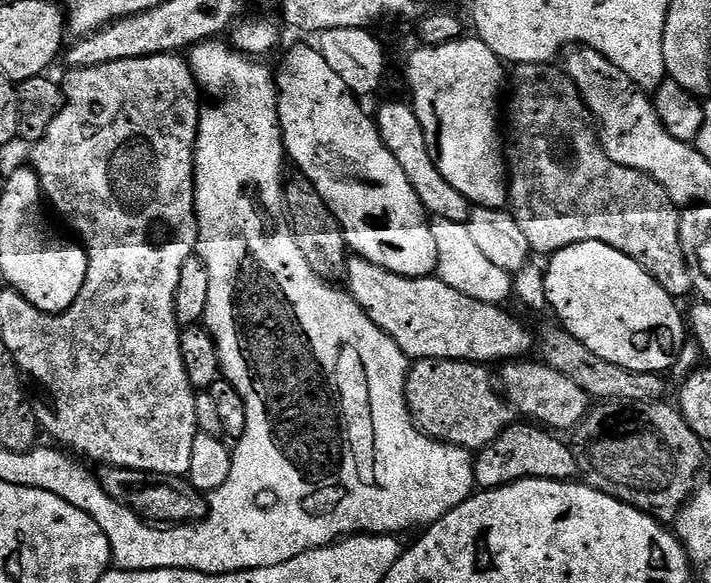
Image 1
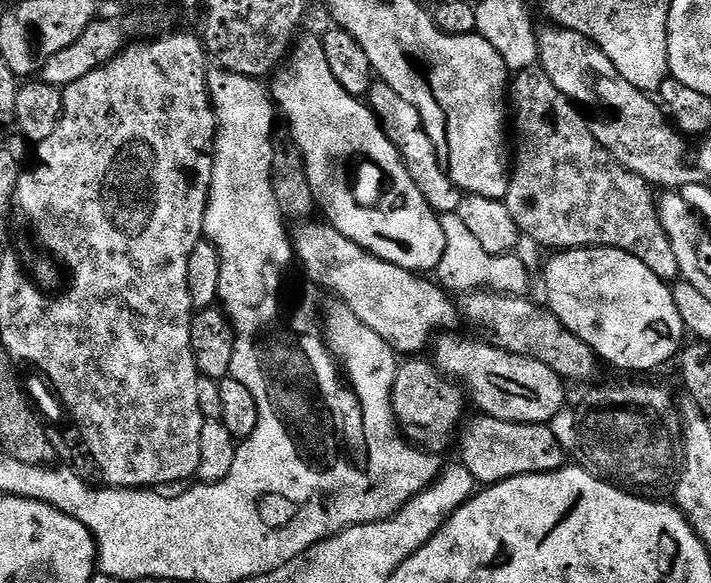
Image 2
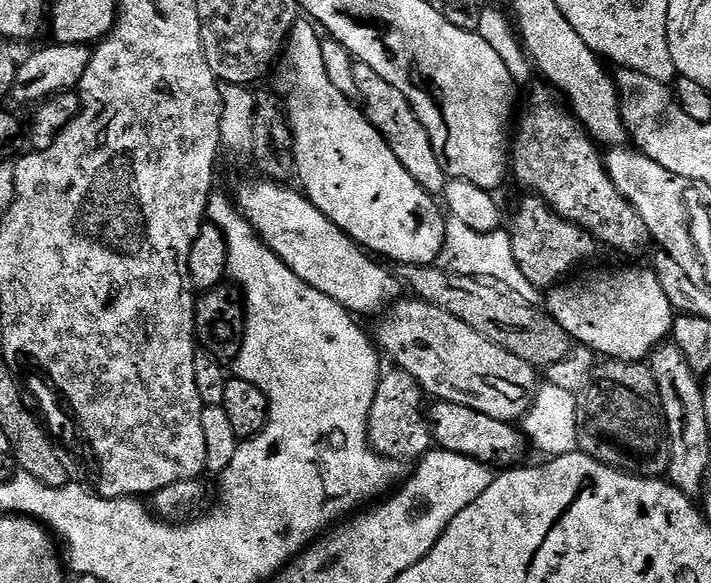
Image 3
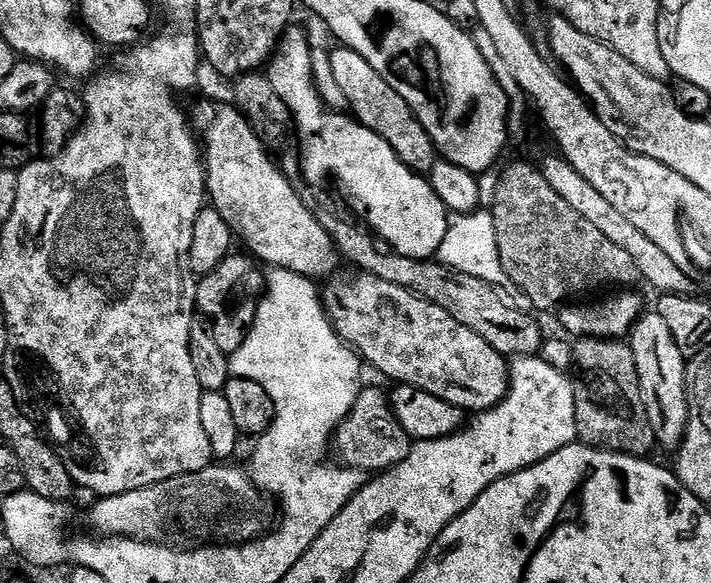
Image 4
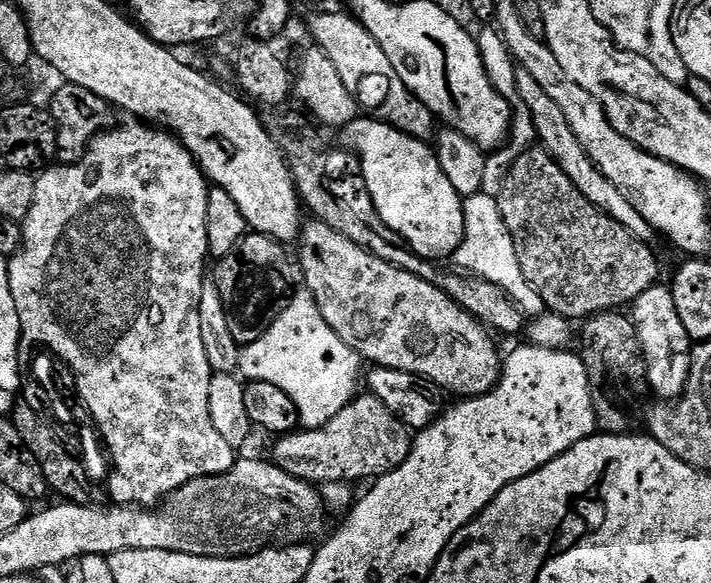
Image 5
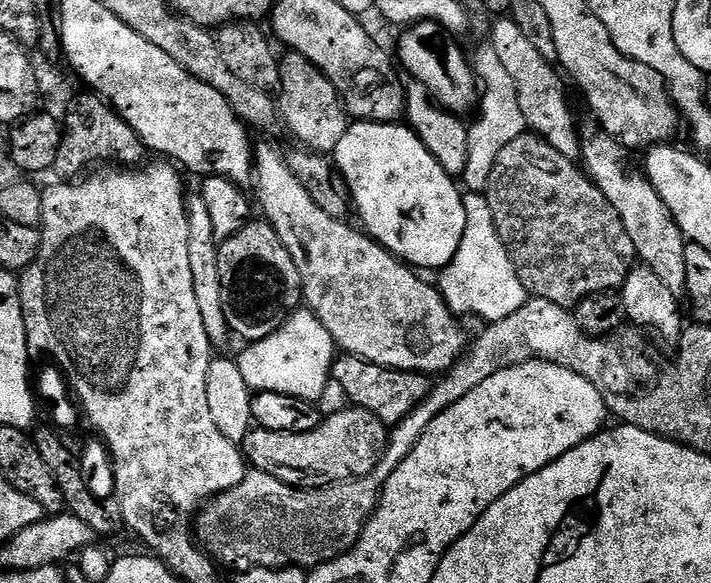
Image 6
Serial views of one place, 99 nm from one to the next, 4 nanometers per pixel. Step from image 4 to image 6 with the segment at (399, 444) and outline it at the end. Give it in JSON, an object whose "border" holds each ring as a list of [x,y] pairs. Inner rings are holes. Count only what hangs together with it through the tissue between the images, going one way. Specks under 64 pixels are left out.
{"border":[[[344,406],[333,416],[325,415],[318,427],[306,434],[293,432],[271,432],[265,428],[253,427],[244,440],[242,451],[247,463],[257,472],[265,472],[292,488],[327,488],[342,484],[346,480],[357,480],[368,476],[382,458],[388,445],[389,429],[374,414],[355,406]]]}

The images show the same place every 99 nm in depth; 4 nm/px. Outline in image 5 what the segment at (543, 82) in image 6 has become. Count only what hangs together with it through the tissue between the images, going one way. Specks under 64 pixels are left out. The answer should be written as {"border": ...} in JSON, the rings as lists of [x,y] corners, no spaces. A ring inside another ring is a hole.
{"border":[[[523,70],[517,71],[516,81],[518,82],[518,94],[522,94],[522,102],[526,102],[526,106],[532,111],[539,147],[551,154],[554,162],[558,162],[558,166],[566,174],[566,178],[570,178],[570,182],[574,182],[574,186],[582,190],[586,202],[594,202],[594,206],[598,206],[610,218],[614,218],[614,222],[626,226],[626,230],[630,230],[634,238],[645,242],[657,239],[658,233],[655,228],[652,228],[651,223],[646,222],[646,218],[642,218],[638,210],[634,210],[634,206],[621,194],[618,186],[614,186],[614,182],[610,182],[610,178],[606,178],[606,174],[602,174],[598,166],[594,166],[586,150],[582,150],[582,142],[578,142],[578,134],[570,130],[570,122],[566,122],[566,114],[562,114],[558,102],[554,102],[554,98],[550,98],[550,94],[546,94],[546,90],[538,86],[536,79]]]}

